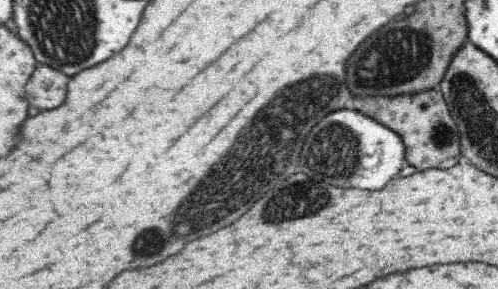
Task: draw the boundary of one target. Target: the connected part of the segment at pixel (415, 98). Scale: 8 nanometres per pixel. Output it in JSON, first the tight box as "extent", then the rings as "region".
{"extent":[355,89,461,169],"region":[[[437,89],[399,97],[355,99],[357,111],[369,115],[371,119],[377,119],[381,125],[385,125],[401,137],[405,144],[405,161],[417,169],[431,169],[431,167],[445,169],[457,165],[461,159],[459,131],[453,116],[449,113],[450,108],[447,107],[443,92]]]}

